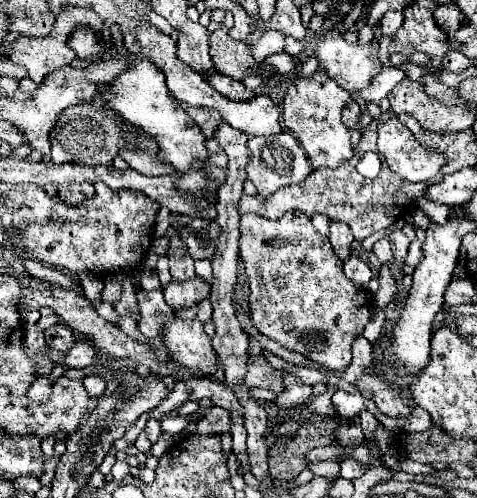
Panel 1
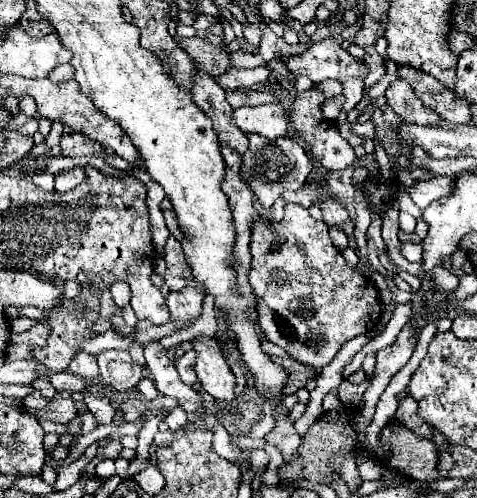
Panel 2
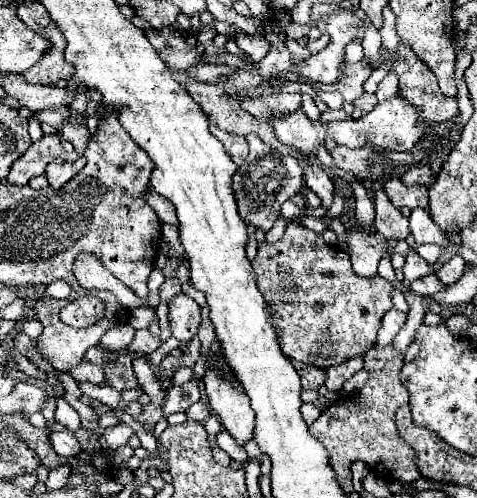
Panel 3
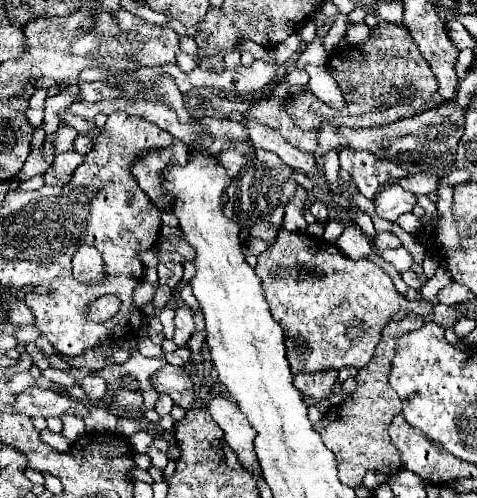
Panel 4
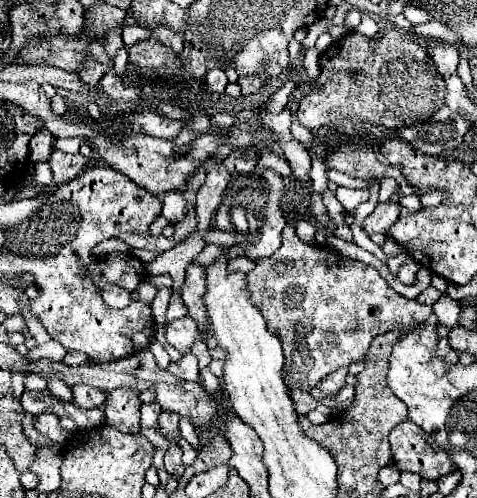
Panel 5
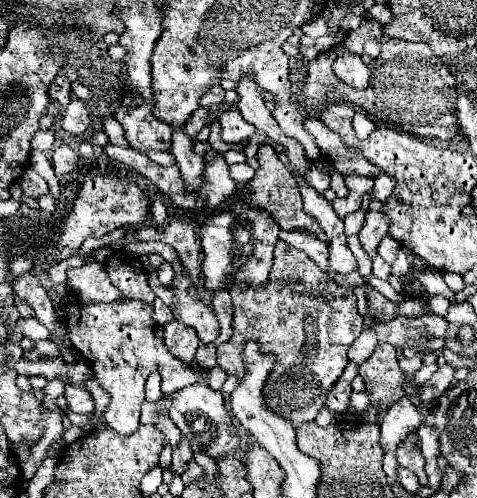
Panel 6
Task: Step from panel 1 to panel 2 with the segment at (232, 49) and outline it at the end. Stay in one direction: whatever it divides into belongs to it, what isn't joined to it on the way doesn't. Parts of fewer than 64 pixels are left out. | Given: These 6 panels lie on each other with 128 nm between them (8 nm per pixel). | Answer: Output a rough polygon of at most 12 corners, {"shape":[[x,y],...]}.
{"shape":[[176,38],[198,70],[218,76],[232,66],[222,46],[204,38]]}

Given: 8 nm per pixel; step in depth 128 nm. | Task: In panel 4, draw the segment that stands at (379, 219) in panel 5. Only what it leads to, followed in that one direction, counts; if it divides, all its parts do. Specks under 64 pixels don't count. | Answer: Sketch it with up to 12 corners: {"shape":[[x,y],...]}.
{"shape":[[400,184],[380,192],[374,210],[382,220],[396,220],[416,204]]}

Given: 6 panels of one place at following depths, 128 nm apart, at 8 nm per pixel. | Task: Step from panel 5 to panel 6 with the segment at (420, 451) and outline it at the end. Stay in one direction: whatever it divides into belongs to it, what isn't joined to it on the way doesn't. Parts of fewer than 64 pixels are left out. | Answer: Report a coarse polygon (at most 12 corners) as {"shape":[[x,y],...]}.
{"shape":[[414,434],[398,446],[398,464],[428,482],[424,456],[416,450]]}

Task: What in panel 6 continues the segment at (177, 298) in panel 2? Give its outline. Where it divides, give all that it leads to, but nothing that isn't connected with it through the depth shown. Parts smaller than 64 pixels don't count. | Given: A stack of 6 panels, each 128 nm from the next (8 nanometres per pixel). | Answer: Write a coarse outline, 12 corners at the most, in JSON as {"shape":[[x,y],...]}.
{"shape":[[178,320],[164,326],[164,344],[174,358],[200,370],[200,340]]}

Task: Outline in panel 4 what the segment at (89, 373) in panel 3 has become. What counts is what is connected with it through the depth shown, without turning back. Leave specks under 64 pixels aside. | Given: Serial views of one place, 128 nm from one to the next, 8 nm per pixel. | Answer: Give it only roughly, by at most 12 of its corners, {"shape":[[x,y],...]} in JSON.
{"shape":[[86,376],[80,386],[88,400],[106,396],[106,382],[100,376]]}

